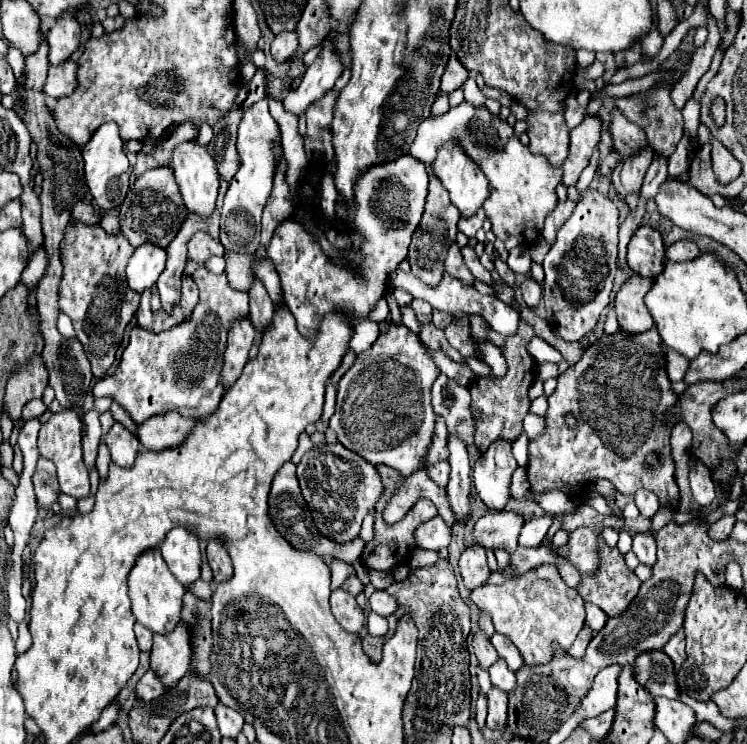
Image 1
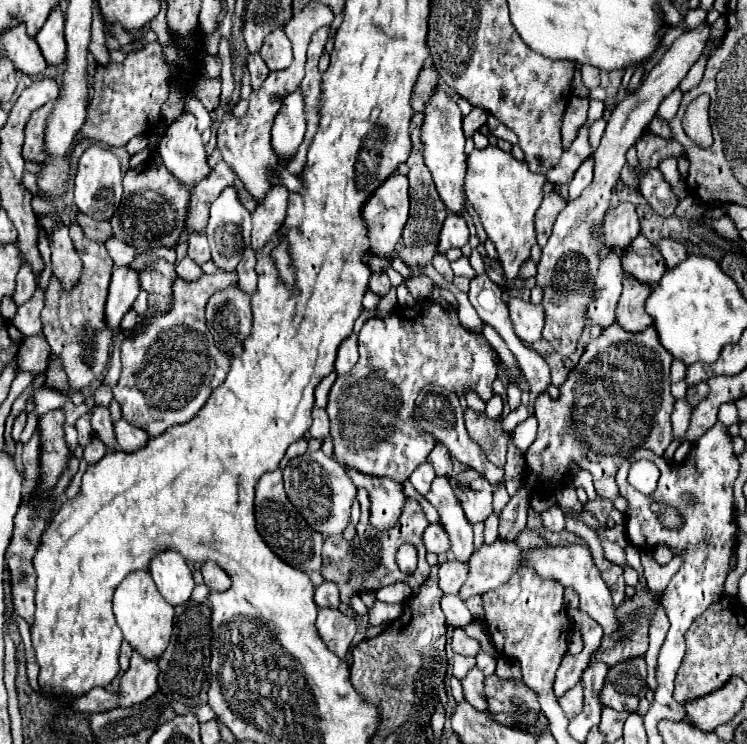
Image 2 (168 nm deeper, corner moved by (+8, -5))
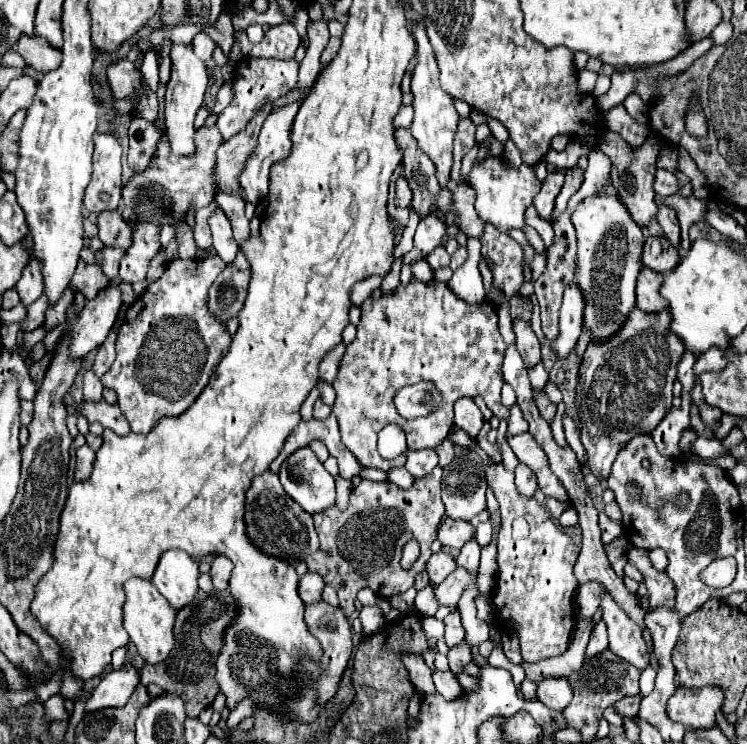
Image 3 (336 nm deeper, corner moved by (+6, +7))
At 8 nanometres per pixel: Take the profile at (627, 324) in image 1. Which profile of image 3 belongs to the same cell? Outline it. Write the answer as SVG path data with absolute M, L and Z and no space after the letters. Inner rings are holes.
M642 268L636 284L636 308L642 312L662 312L666 310L666 300L658 294L662 286L662 274Z

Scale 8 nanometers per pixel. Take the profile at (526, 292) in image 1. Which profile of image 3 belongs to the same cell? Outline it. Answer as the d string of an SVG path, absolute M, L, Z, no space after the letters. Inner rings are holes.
M518 318L514 320L514 334L516 334L516 348L522 354L526 366L534 366L540 362L540 342L530 326L530 320Z

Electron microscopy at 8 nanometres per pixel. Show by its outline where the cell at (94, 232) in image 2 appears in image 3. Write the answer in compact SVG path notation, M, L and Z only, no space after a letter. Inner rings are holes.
M102 212L98 214L98 238L104 246L128 248L132 244L132 228L124 222L120 212Z

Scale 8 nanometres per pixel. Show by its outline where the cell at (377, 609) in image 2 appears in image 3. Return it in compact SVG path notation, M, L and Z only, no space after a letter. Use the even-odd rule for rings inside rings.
M364 606L360 610L360 620L362 620L362 628L364 628L366 636L376 634L386 624L378 606Z

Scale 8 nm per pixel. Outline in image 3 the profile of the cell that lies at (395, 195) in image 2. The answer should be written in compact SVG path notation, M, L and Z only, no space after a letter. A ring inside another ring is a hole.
M398 176L394 182L394 204L410 204L412 200L412 192L406 184L404 176Z

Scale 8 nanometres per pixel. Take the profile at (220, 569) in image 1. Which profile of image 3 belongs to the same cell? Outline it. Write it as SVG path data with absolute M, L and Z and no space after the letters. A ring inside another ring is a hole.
M216 556L214 562L212 562L212 568L210 568L210 576L212 576L216 590L228 588L230 572L232 572L232 560L228 560L226 556Z

